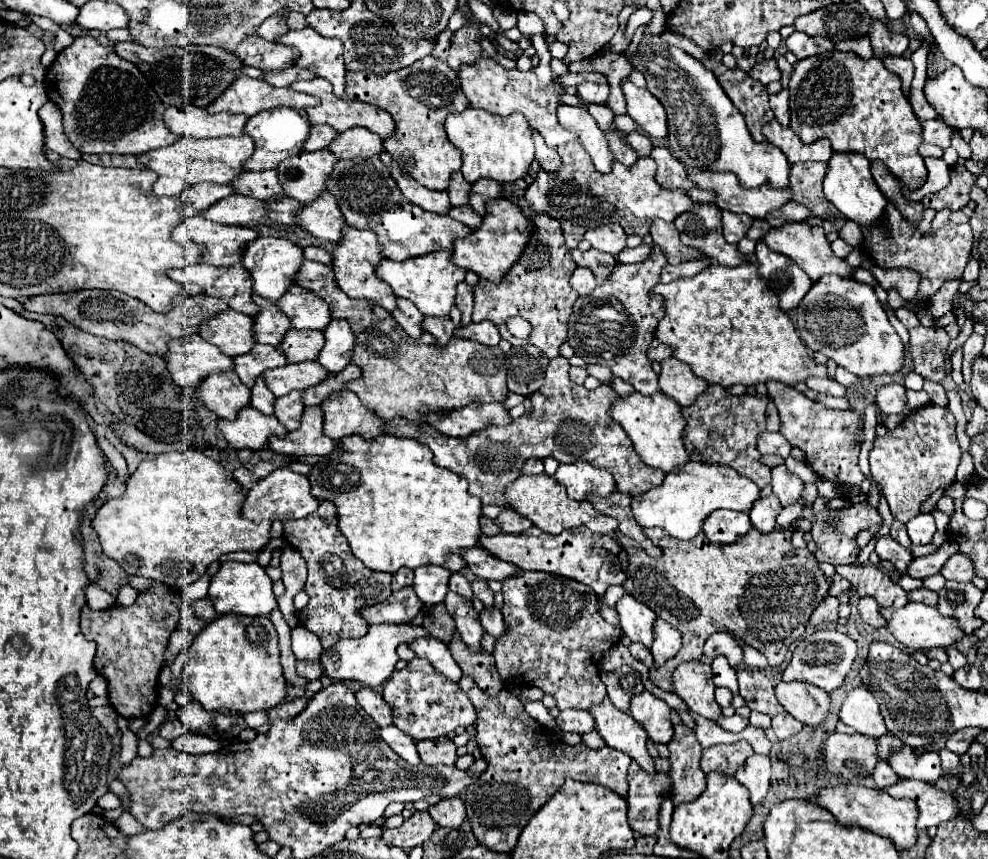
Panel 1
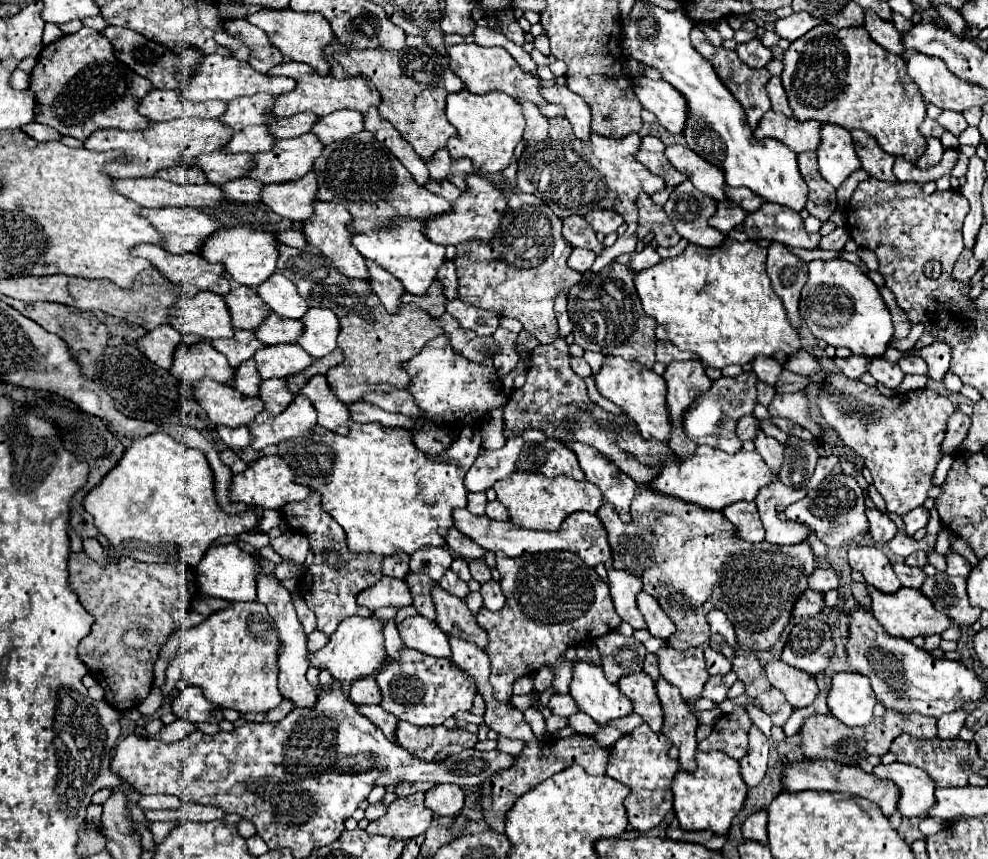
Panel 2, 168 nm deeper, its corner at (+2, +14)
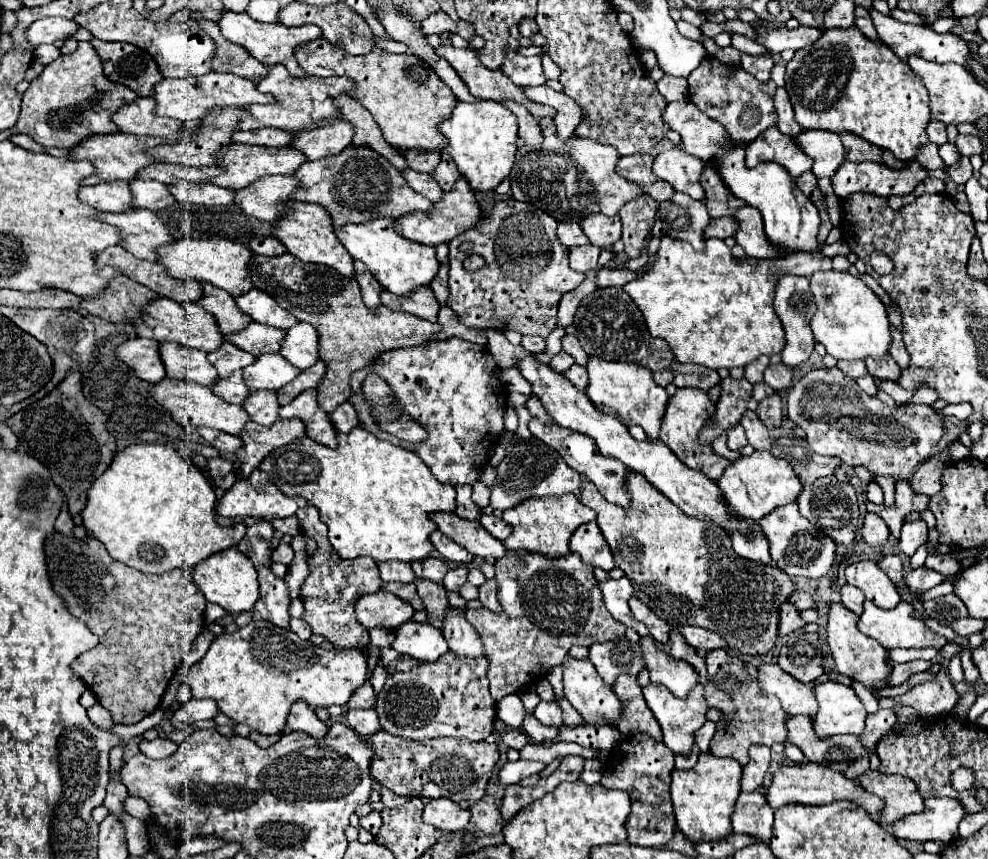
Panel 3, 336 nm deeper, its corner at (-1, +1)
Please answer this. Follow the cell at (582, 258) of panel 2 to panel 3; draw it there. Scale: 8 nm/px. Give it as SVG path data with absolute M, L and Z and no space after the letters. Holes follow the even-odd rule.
M588 244L588 246L572 246L568 248L568 254L570 254L570 268L576 270L576 272L590 272L598 266L598 254L600 254L600 248L594 246L594 244Z

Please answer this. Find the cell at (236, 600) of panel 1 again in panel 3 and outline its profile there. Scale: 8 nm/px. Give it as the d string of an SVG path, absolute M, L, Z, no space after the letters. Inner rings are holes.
M236 548L216 552L216 554L208 556L204 562L200 562L192 572L192 582L206 596L208 602L222 606L230 614L248 612L248 610L254 608L254 604L258 600L258 574L256 574L256 568Z

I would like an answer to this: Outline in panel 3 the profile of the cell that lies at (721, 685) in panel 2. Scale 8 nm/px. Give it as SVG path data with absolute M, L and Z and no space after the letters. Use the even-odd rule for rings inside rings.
M650 682L648 686L642 688L642 694L648 702L648 708L652 710L652 714L656 716L662 734L664 734L664 744L674 752L674 754L688 754L692 744L694 744L694 732L706 722L706 700L702 696L702 684L696 684L692 688L692 694L688 694L688 698L676 698L670 690L664 690L664 686Z

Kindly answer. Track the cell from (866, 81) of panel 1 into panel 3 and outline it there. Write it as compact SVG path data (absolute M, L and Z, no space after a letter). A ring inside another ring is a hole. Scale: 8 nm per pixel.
M856 26L850 28L826 28L824 34L808 48L800 48L786 64L786 90L790 94L796 122L804 130L828 130L828 132L852 132L878 148L890 150L896 158L908 162L914 160L918 148L928 142L926 126L930 122L928 90L906 62L900 62L888 46L864 38Z

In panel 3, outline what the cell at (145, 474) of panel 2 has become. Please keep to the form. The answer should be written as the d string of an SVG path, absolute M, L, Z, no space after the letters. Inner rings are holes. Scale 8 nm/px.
M132 444L124 450L116 452L112 466L92 482L88 488L88 502L82 510L82 520L88 532L100 540L108 554L118 562L124 562L142 572L162 574L174 568L194 568L200 560L238 546L238 542L246 534L244 524L236 526L220 526L214 520L214 488L204 478L198 466L186 462L178 456L178 452L168 444Z

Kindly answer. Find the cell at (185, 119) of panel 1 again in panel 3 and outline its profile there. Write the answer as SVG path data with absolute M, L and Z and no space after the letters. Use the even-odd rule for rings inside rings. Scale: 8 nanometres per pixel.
M138 96L130 104L124 104L122 110L112 114L112 122L120 132L130 134L148 134L148 136L176 136L186 130L184 122L176 122L174 118L160 118L154 114L154 98Z

